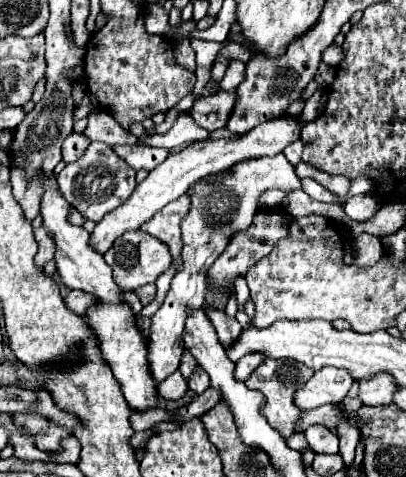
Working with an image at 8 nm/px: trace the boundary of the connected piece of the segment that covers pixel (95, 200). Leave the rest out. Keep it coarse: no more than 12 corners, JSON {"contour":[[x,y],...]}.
{"contour":[[90,143],[56,175],[64,199],[96,223],[136,187],[136,171]]}

